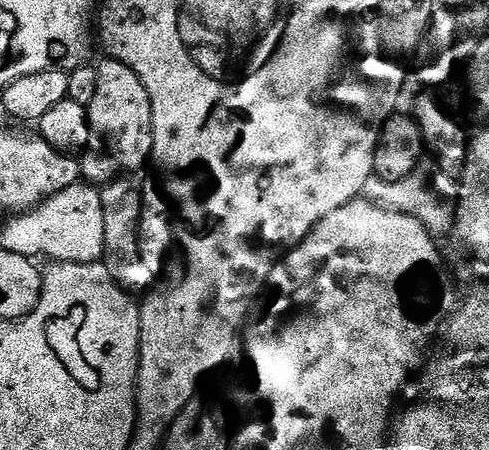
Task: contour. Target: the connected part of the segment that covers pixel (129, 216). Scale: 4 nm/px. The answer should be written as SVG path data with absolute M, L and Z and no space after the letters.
M123 177L108 182L101 190L102 214L105 222L105 247L102 264L120 288L132 295L143 295L153 284L153 269L141 251L139 242L140 219L143 217L143 197L140 186L133 179Z

